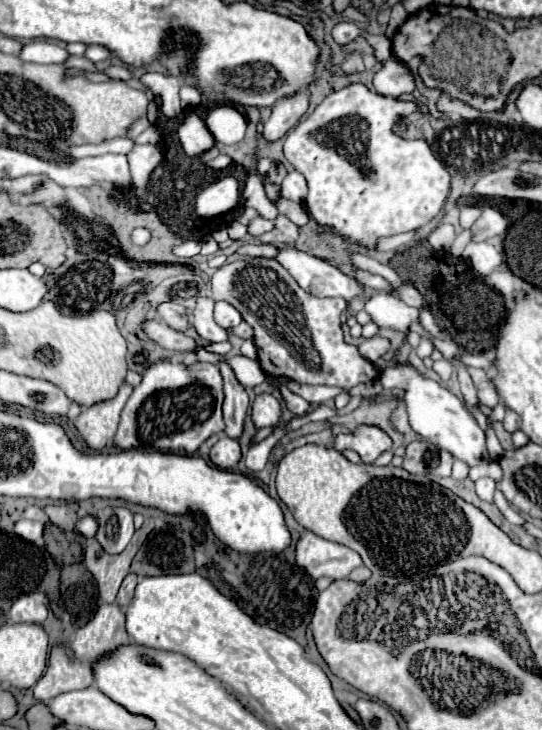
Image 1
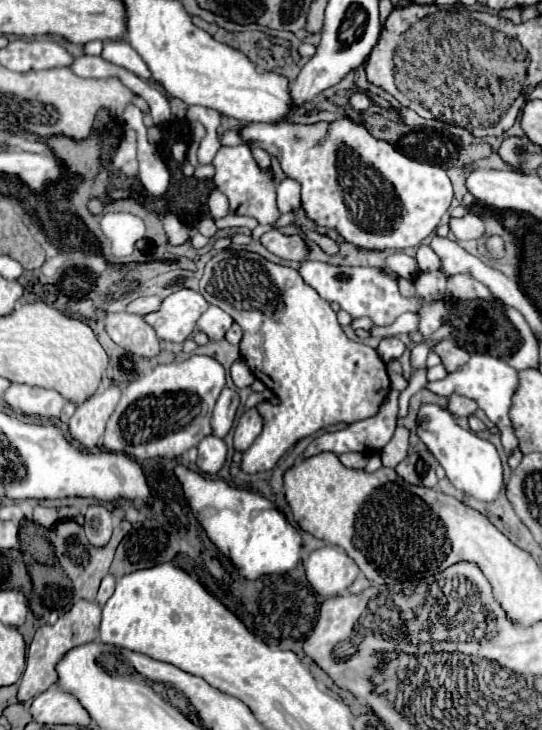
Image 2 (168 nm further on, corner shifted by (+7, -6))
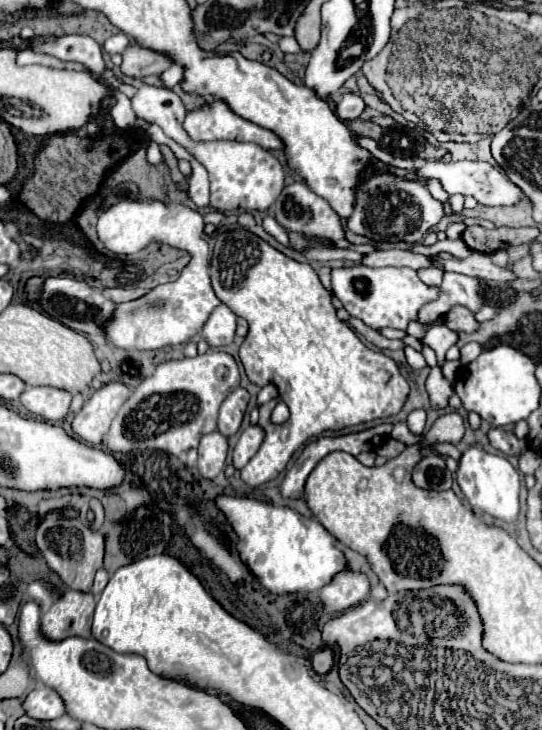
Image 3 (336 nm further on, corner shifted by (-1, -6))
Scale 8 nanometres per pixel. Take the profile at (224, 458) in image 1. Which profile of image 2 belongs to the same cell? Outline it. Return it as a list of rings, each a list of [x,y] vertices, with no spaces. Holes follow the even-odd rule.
[[[208,435],[198,443],[198,461],[196,461],[196,465],[200,467],[202,473],[216,475],[222,469],[224,461],[226,461],[226,443],[220,437]]]

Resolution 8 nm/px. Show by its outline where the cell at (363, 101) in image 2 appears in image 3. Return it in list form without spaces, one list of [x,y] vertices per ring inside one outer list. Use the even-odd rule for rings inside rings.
[[[346,93],[342,97],[342,101],[338,103],[338,107],[336,107],[336,115],[340,115],[340,119],[344,119],[344,121],[352,121],[352,119],[360,117],[364,107],[366,105],[364,105],[364,99],[360,95]]]

